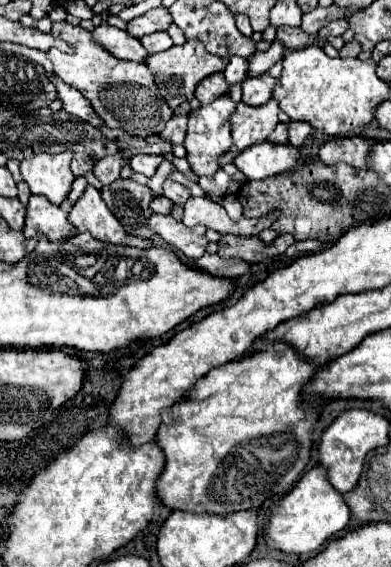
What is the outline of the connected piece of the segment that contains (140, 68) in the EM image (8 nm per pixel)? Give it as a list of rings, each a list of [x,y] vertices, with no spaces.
[[[66,21],[52,25],[52,35],[64,39],[74,53],[64,53],[60,49],[48,49],[46,55],[54,65],[54,73],[70,87],[78,89],[94,107],[94,113],[110,127],[110,129],[124,129],[124,131],[138,131],[140,137],[158,135],[166,121],[172,117],[172,109],[160,97],[154,75],[144,63],[134,61],[120,61],[114,59],[108,51],[98,47],[92,41],[92,35],[84,31],[80,25],[70,25]]]

